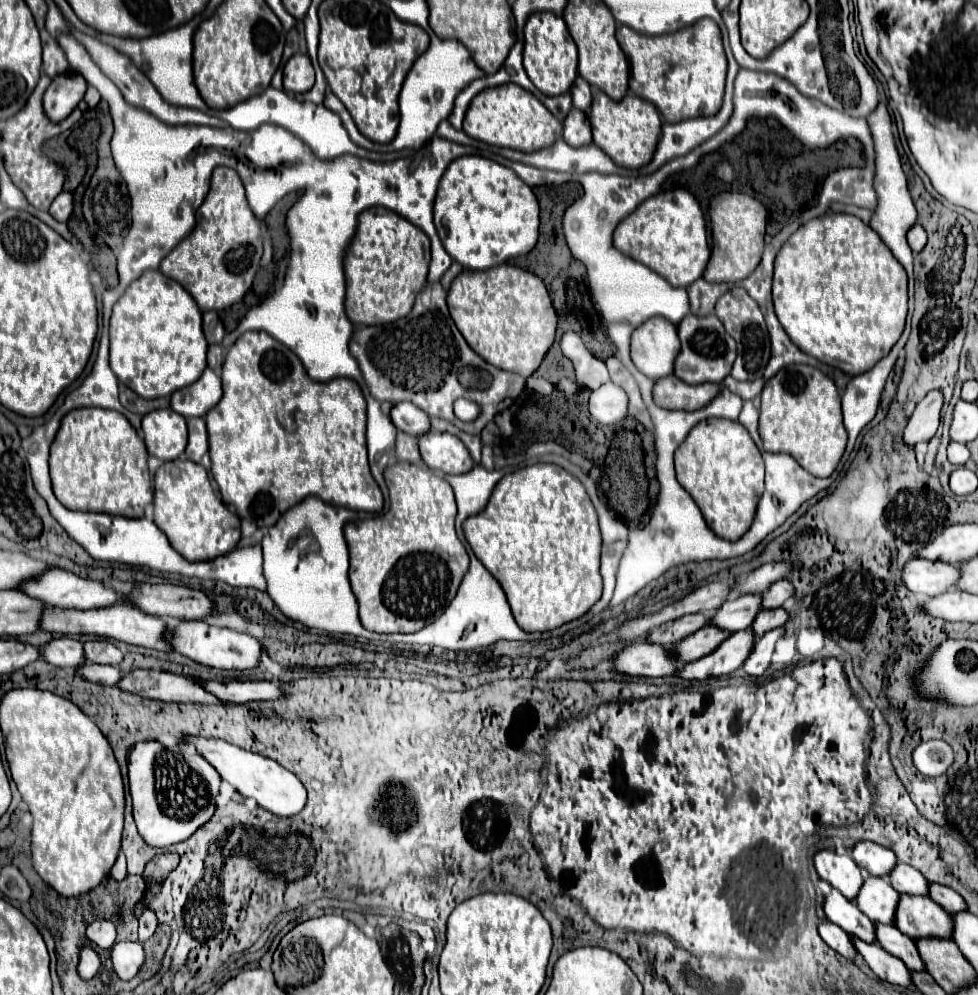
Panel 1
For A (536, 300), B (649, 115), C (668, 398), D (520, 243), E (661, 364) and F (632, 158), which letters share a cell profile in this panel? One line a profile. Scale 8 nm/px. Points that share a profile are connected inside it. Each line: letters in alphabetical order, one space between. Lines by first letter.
A
B F
C
D
E

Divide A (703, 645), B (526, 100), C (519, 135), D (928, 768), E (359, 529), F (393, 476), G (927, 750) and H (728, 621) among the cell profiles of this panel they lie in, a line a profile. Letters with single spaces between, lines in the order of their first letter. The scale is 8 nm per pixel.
A
B C
D G
E F
H

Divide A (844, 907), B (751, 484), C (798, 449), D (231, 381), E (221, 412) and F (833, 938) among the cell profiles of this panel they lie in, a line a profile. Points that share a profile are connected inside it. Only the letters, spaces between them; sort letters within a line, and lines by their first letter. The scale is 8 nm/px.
A
B
C
D E
F

